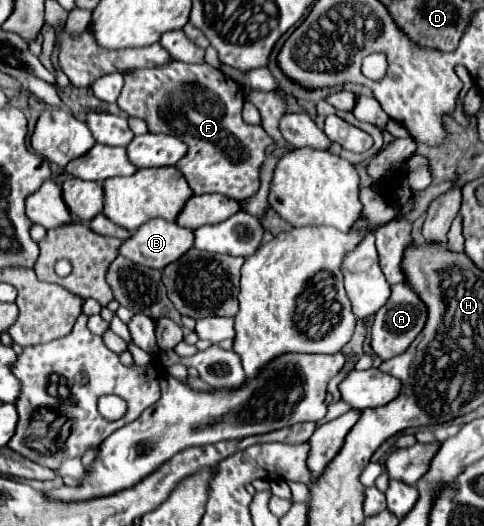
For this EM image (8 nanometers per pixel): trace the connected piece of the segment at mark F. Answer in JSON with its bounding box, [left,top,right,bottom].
[118,61,274,201]

